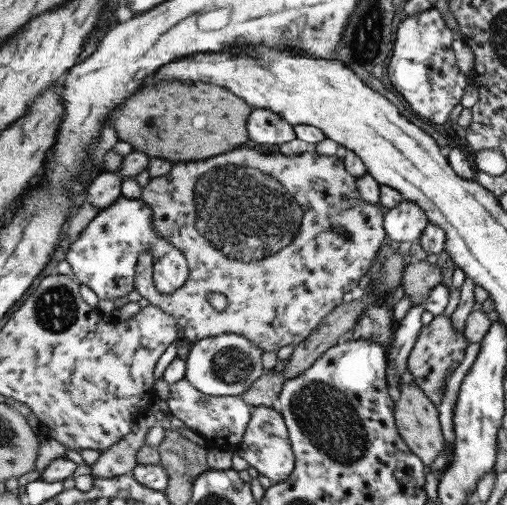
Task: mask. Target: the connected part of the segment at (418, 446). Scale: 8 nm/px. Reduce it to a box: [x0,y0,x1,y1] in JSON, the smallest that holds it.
[394,383,445,467]

